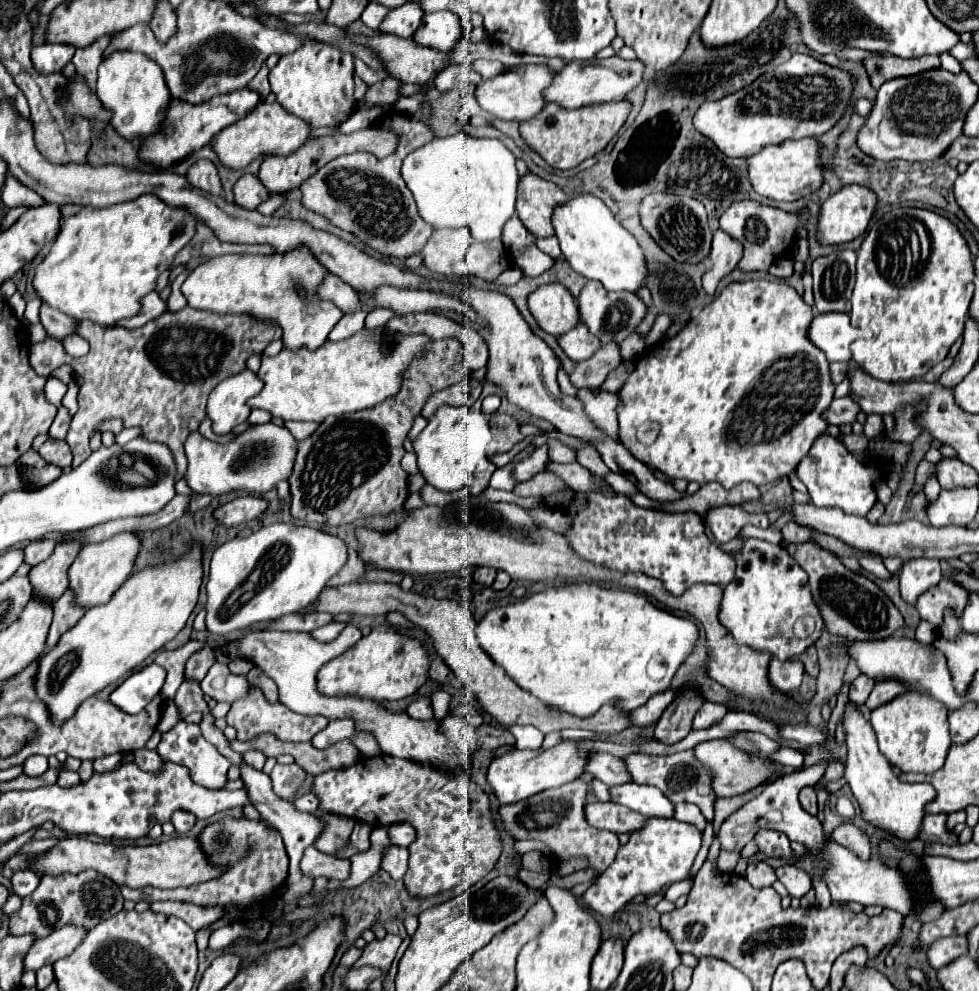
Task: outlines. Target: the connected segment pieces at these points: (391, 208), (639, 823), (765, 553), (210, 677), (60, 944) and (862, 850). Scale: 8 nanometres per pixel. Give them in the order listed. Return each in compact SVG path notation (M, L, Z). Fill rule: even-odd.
M387 111L381 117L379 125L399 133L397 151L385 159L377 159L371 153L353 153L333 159L301 185L303 193L301 203L307 209L329 219L335 227L351 231L359 241L363 241L373 251L387 257L407 259L423 249L425 241L433 233L433 227L429 227L419 217L415 199L407 189L405 181L401 179L399 171L405 155L431 141L433 133L415 117L399 115L395 111Z
M589 803L585 809L587 821L597 829L607 829L613 833L633 833L645 827L645 817L617 803Z
M747 539L741 553L735 555L737 573L735 579L725 587L721 605L719 605L719 621L731 631L737 643L749 645L755 651L767 651L779 661L789 661L799 657L805 649L817 643L823 633L823 619L817 611L807 575L797 563L789 557L789 553L779 547L771 545L761 539ZM801 617L813 617L815 629L805 639L795 637L795 623Z
M215 663L201 681L201 691L205 697L227 703L241 699L249 691L249 687L251 685L247 683L247 679L243 675L233 675L225 663Z
M65 925L63 929L53 931L45 939L37 939L25 955L25 971L37 971L43 965L51 965L65 955L71 955L73 949L81 943L87 929Z
M851 821L841 823L831 833L831 839L835 843L839 843L841 847L847 847L853 853L857 853L861 859L869 859L869 855L871 855L871 841L869 841L869 837L859 827L855 827Z

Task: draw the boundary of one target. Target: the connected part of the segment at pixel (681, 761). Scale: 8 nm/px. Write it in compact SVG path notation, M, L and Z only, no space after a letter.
M693 749L673 753L673 755L661 755L661 757L635 753L635 755L629 755L625 759L625 763L627 763L627 769L635 783L657 787L671 803L681 803L681 801L695 803L701 809L701 813L705 815L705 819L713 821L713 805L715 805L717 795L709 787L709 771L705 771L705 767L701 767L701 763L697 763Z

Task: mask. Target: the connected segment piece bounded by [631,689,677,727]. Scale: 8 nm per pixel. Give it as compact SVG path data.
M667 689L667 691L663 691L663 693L653 695L645 705L637 707L635 711L631 711L633 725L645 727L645 725L655 723L655 721L661 717L661 713L675 701L675 697L677 697L677 693L675 693L673 689Z

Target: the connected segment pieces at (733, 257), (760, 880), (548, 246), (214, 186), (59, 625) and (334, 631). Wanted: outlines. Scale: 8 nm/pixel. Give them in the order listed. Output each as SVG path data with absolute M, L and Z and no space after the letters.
M721 229L715 231L711 255L709 255L709 259L713 261L713 269L709 269L703 275L703 289L709 295L715 295L717 283L737 267L737 263L741 261L741 255L743 255L741 243L737 243L733 237L729 237Z
M751 863L751 865L747 867L747 871L745 871L745 879L747 879L753 887L757 887L757 889L761 889L761 887L771 887L771 885L777 881L775 869L769 867L767 863Z
M555 237L537 239L537 241L535 241L535 245L537 245L543 253L547 253L549 257L553 257L553 259L557 259L557 257L561 255L561 249L559 249L559 243L557 243L557 239L555 239Z
M199 161L199 163L195 163L189 169L187 179L189 179L189 183L193 187L197 187L201 191L207 191L211 195L221 195L223 193L217 169L215 169L215 165L211 161Z
M65 591L55 603L53 603L53 623L51 623L51 629L49 629L49 637L47 637L47 647L55 647L59 637L69 629L73 627L83 615L85 615L85 607L81 607L77 601L75 601L75 595L73 591Z
M332 621L331 623L311 632L311 636L321 642L333 641L345 627L346 624L343 622Z

